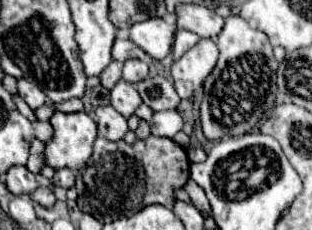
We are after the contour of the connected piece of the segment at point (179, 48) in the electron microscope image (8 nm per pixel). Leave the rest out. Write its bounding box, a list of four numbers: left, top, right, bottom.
[172,30,200,58]

